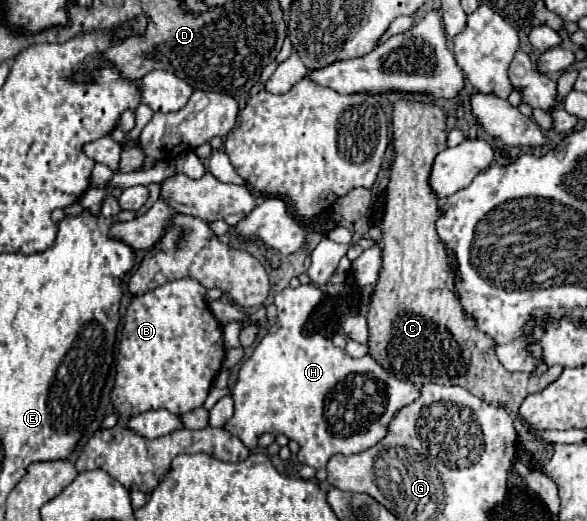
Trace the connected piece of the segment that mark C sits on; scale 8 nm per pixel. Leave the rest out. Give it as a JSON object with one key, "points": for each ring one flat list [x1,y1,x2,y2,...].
{"points":[[398,101,392,117,394,129,394,165,390,171,384,235,382,235,382,271,368,307,368,355,374,357,390,375,414,385,440,383,460,385,478,399,504,407,516,421,520,443,534,453,536,465,546,463,550,443,540,443,518,419,518,407,526,395,538,393,558,379,562,367,554,365,544,375,510,373,496,359,496,343,482,335,470,317,462,311,454,295,454,277,448,271,450,257,436,233,438,199,430,191,430,163,438,151,446,149,446,115,440,107]]}

